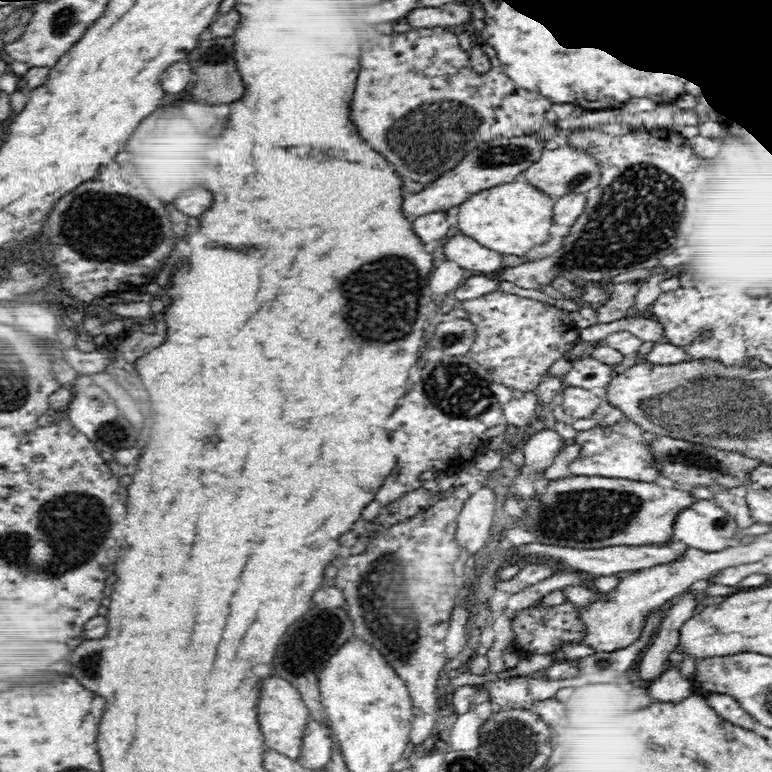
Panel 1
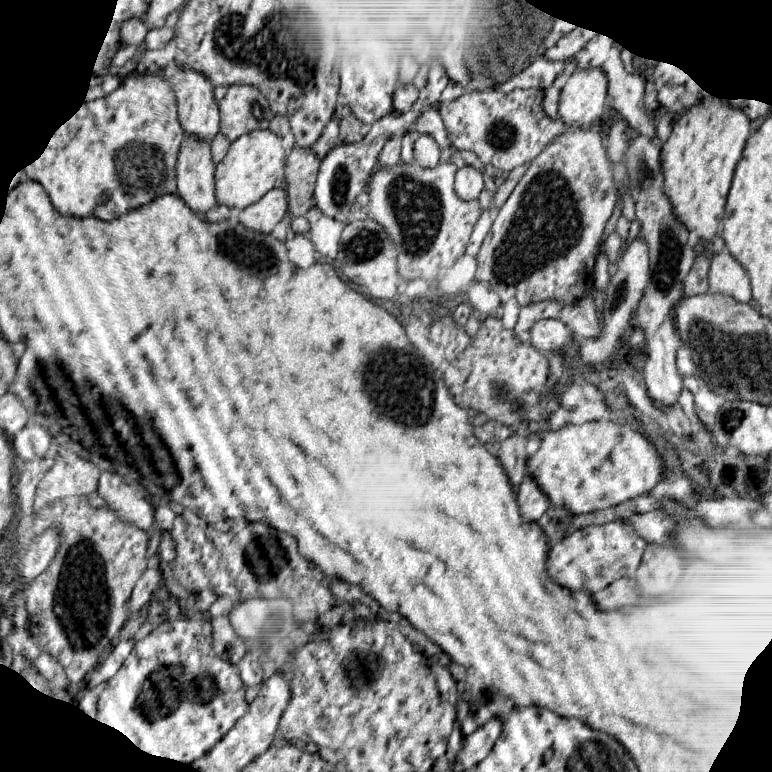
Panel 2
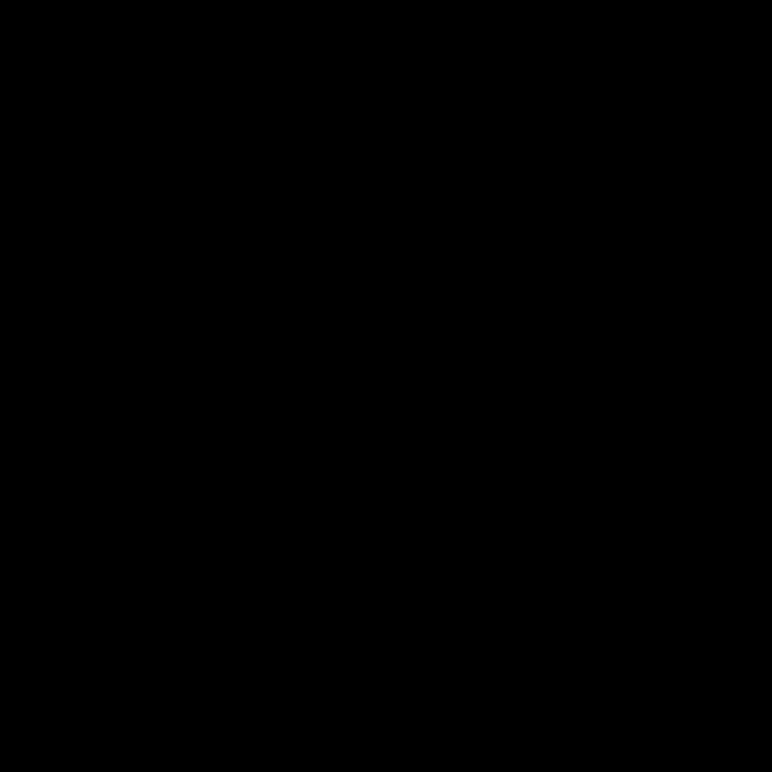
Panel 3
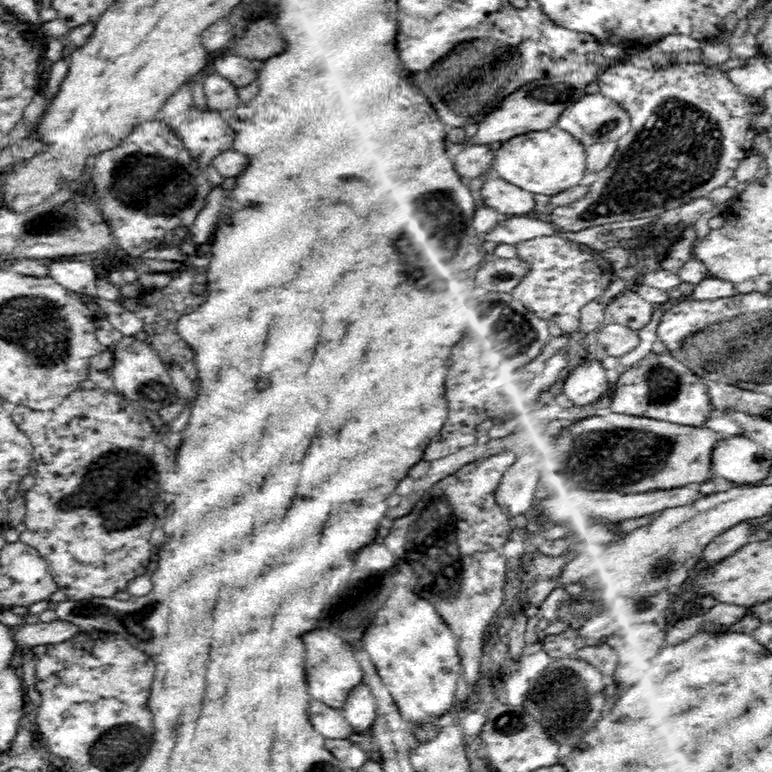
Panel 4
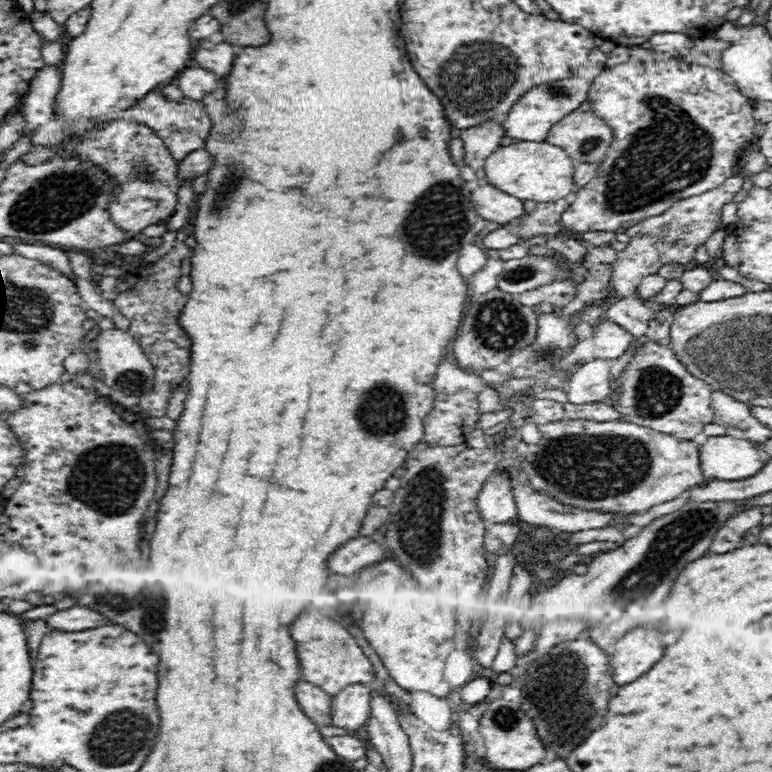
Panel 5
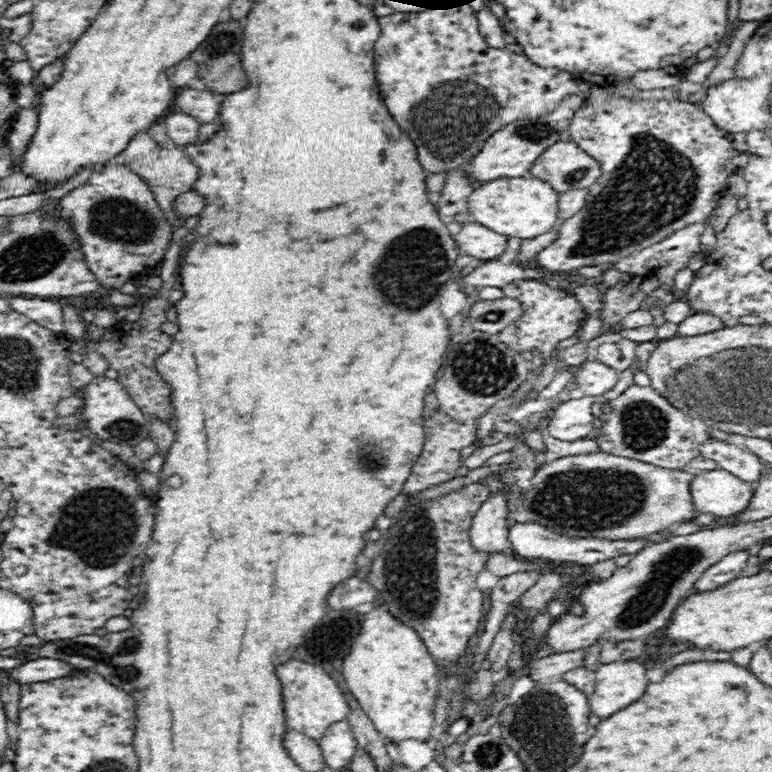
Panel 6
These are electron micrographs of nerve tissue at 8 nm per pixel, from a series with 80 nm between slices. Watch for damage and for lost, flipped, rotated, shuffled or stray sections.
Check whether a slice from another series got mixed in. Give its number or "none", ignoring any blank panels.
none

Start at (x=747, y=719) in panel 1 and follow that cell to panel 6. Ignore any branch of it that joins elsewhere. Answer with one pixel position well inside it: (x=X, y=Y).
(x=765, y=665)

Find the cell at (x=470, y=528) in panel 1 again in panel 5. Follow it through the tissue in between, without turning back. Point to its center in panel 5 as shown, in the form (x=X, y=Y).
(x=496, y=504)

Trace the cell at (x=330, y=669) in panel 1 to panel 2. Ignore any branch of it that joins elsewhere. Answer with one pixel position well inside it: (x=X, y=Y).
(x=587, y=468)

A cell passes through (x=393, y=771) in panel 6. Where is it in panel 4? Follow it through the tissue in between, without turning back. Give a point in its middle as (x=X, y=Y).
(x=439, y=764)

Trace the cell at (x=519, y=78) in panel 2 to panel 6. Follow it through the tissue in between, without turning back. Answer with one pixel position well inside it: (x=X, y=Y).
(x=732, y=458)

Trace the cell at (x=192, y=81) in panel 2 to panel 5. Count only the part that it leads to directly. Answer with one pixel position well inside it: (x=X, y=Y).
(x=532, y=118)

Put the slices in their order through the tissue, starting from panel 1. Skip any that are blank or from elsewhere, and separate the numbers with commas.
1, 4, 6, 5, 2

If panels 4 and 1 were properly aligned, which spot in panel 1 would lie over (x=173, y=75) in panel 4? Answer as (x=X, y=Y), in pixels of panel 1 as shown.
(x=130, y=115)

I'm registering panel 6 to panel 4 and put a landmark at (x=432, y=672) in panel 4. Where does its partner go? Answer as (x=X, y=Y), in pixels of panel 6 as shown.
(x=415, y=704)

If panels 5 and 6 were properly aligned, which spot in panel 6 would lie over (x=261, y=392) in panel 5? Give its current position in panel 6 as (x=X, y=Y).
(x=247, y=436)

